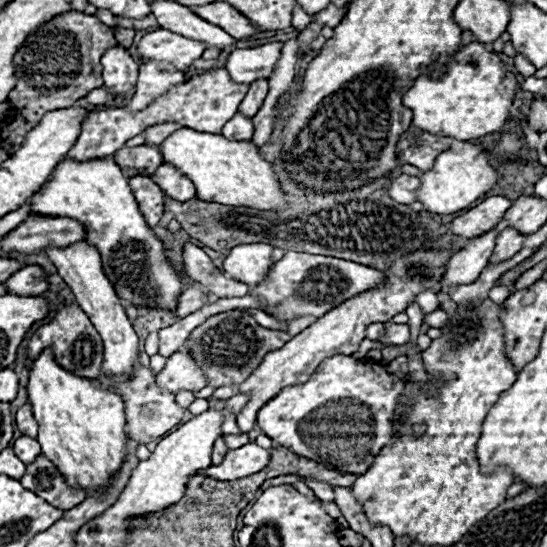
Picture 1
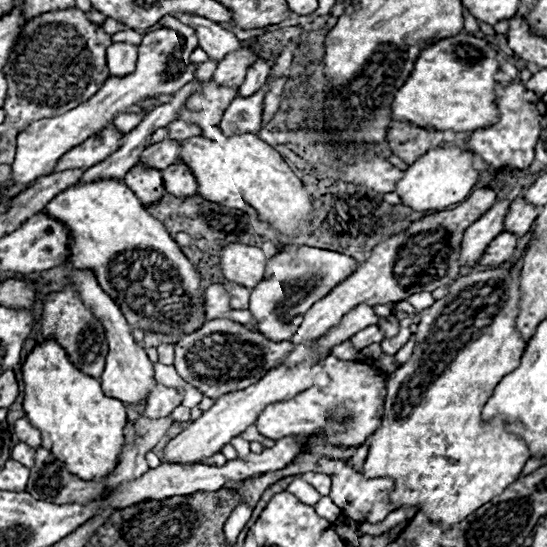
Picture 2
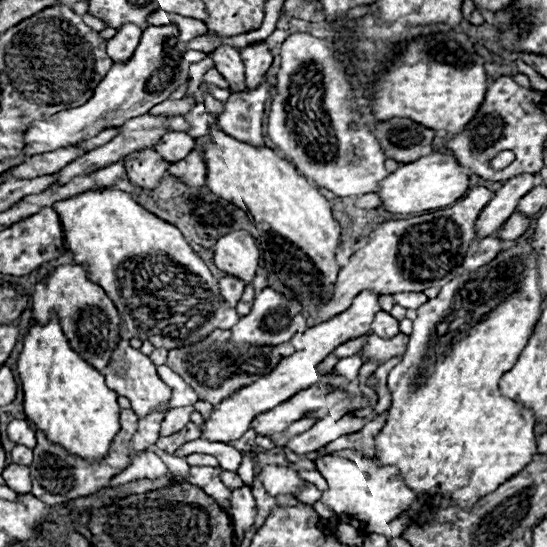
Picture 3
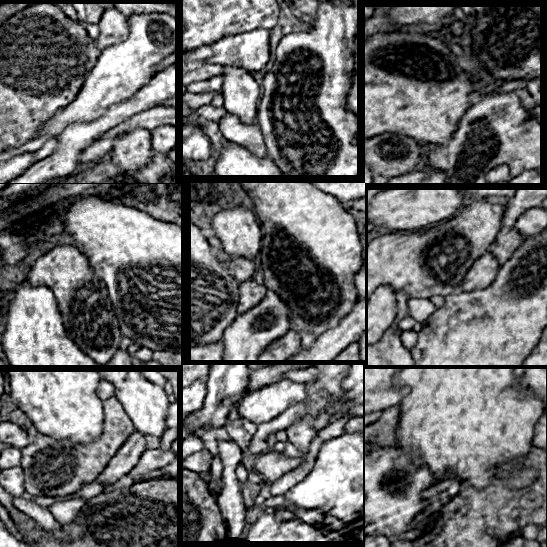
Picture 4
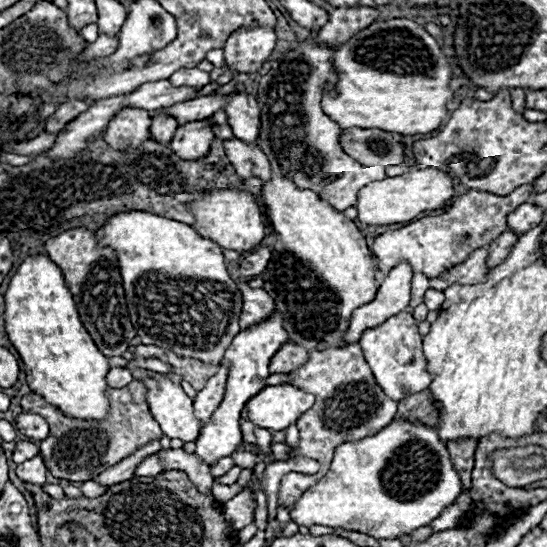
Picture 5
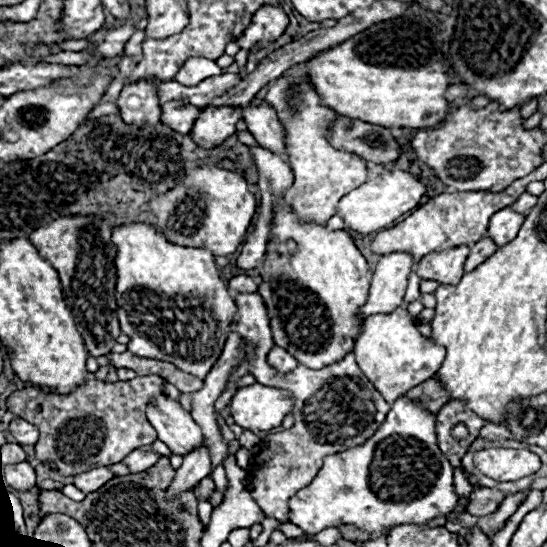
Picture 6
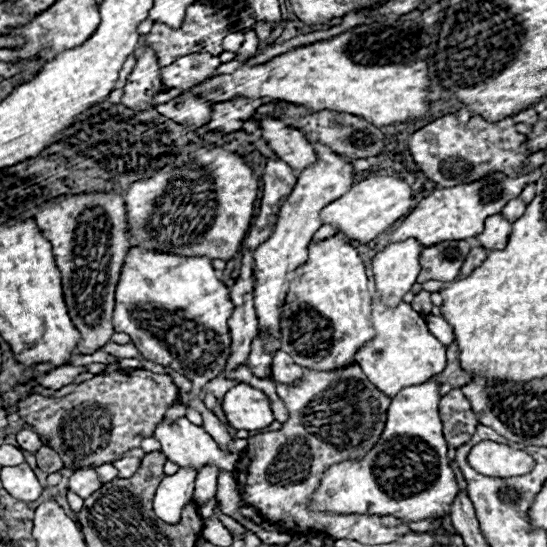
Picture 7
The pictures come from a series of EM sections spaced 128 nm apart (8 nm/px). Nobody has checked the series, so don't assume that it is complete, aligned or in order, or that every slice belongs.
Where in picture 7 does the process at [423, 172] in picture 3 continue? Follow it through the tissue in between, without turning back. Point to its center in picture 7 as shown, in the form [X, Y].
[373, 206]

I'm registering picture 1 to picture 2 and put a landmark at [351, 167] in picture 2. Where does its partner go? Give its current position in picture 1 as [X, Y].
[354, 174]

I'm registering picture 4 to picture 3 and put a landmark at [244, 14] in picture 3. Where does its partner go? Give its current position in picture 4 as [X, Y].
[239, 13]

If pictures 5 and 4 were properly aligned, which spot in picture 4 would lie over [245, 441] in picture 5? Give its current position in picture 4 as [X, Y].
[232, 436]

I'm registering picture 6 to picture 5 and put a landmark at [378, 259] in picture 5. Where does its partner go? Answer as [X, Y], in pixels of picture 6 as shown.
[367, 261]

